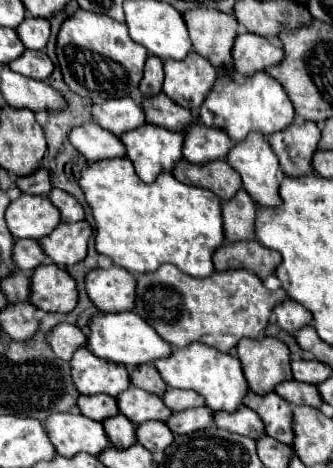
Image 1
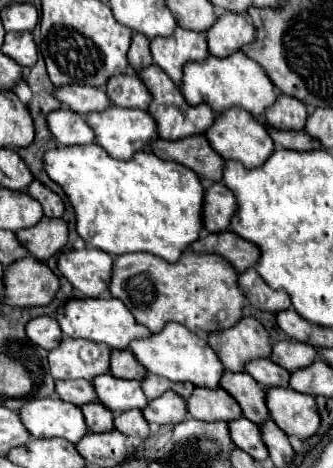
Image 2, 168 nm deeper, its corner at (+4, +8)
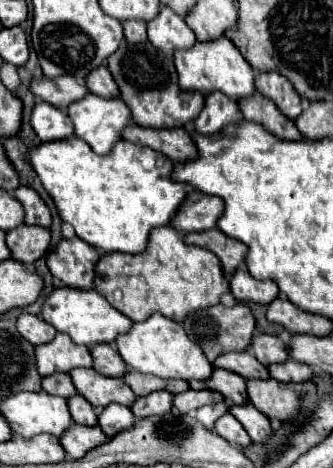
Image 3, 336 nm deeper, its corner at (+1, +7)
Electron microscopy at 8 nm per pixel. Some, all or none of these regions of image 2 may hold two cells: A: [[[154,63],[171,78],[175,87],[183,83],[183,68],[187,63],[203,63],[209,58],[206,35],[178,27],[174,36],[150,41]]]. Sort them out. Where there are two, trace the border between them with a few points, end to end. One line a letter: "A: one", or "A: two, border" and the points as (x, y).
A: one

